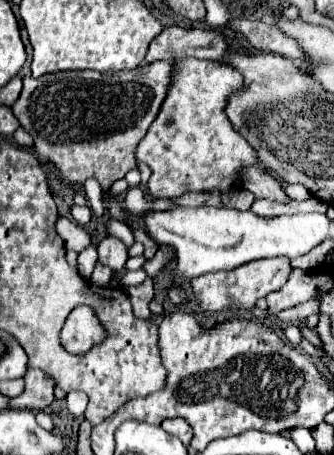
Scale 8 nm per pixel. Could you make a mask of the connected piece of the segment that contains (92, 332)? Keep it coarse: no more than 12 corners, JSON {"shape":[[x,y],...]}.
{"shape":[[90,306],[70,312],[60,341],[84,354],[106,338]]}

